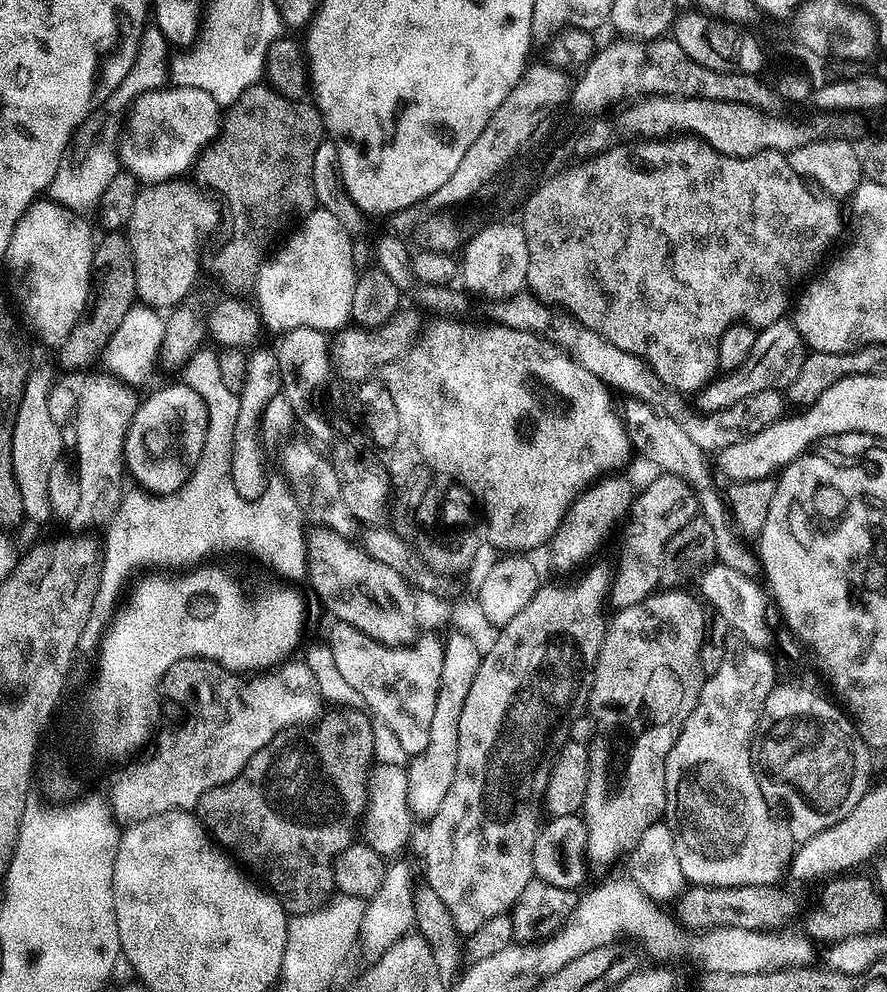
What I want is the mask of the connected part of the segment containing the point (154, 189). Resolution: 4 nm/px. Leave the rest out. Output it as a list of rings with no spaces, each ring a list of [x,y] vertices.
[[[177,178],[150,184],[136,193],[126,235],[137,272],[136,294],[149,308],[171,310],[189,299],[188,291],[200,272],[200,231],[215,218],[216,208],[195,183],[186,181]]]

